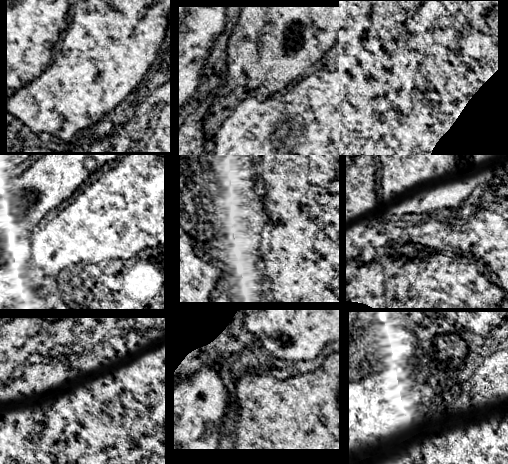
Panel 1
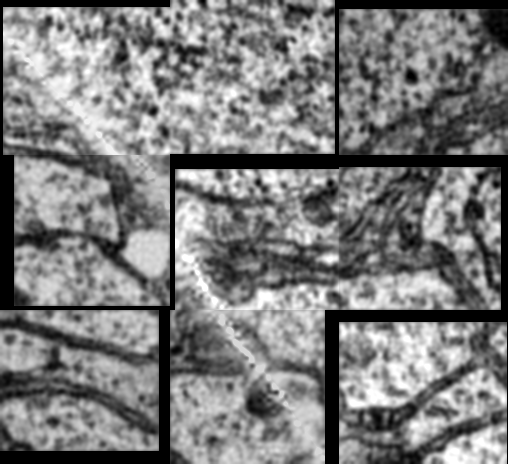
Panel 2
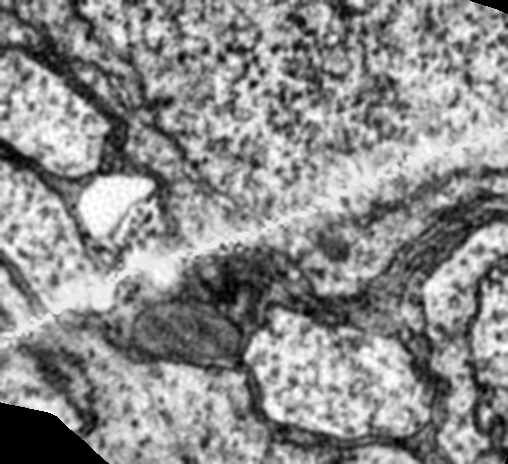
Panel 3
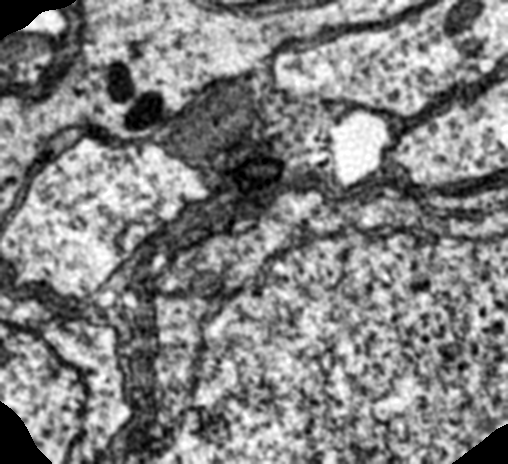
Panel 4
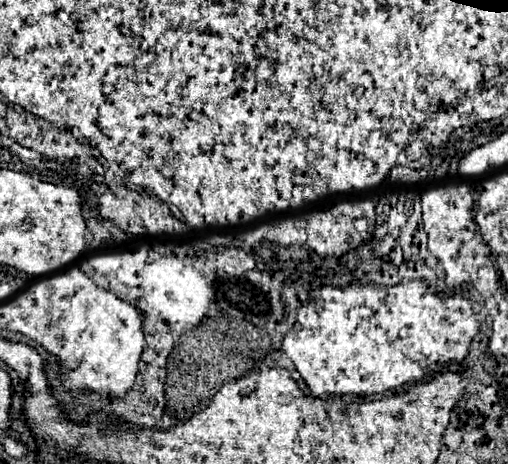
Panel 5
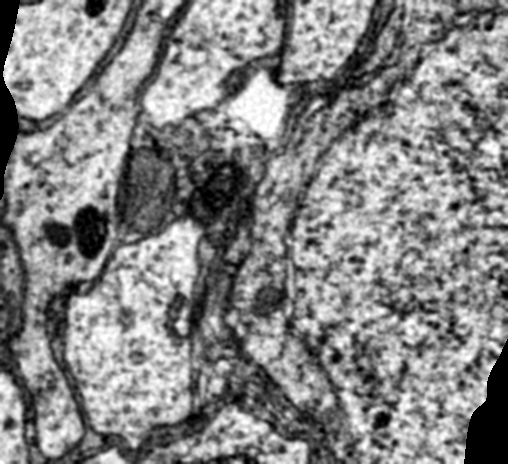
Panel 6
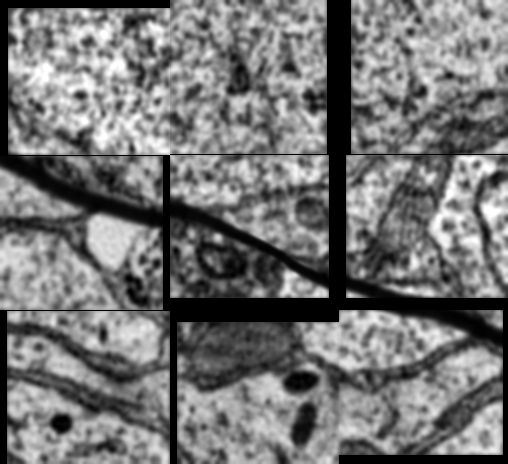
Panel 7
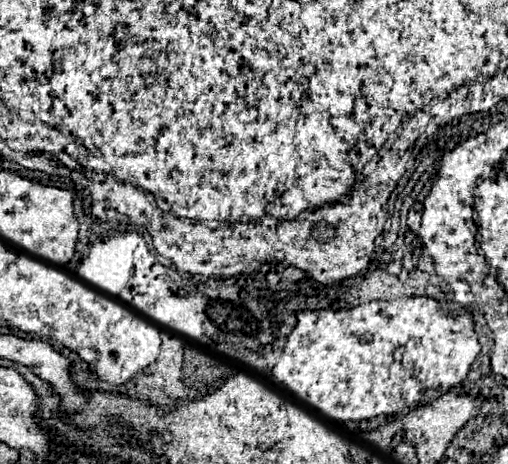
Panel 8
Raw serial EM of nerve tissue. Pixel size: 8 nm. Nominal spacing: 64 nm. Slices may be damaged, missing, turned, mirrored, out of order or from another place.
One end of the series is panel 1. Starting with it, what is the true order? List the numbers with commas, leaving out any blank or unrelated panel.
1, 2, 6, 4, 7, 3, 8, 5

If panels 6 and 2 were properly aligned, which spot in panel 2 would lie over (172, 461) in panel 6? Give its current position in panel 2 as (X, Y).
(483, 278)

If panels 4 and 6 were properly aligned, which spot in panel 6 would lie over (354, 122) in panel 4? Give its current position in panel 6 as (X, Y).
(239, 84)

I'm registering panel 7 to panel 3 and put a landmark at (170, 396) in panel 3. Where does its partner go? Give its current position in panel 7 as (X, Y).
(249, 415)

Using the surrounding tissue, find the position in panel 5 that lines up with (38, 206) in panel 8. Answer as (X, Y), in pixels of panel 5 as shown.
(51, 208)

